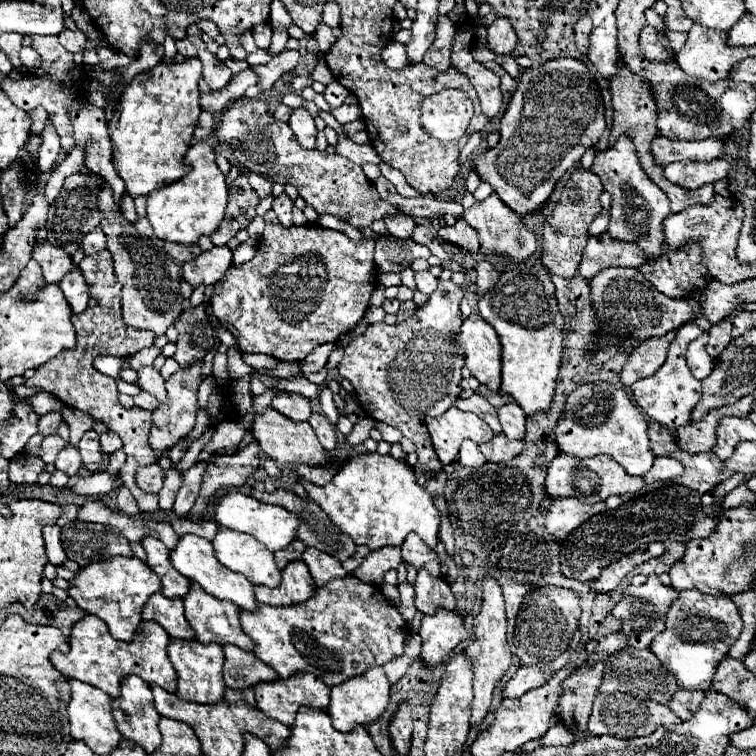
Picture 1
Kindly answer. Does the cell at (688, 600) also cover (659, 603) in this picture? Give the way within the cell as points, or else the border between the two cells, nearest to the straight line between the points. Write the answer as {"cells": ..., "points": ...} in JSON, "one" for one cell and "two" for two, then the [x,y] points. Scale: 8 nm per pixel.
{"cells":"two","points":[[649,649],[651,642],[657,637],[657,634],[660,634],[665,629],[665,620],[667,612],[669,611],[671,604],[679,597],[679,592]]}

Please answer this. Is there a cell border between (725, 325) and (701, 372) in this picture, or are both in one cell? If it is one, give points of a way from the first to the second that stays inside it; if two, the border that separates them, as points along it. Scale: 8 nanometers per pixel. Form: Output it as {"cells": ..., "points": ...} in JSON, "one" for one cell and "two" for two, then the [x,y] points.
{"cells":"two","points":[[708,332],[708,341],[706,341],[705,350],[707,351],[707,354],[714,359]]}

